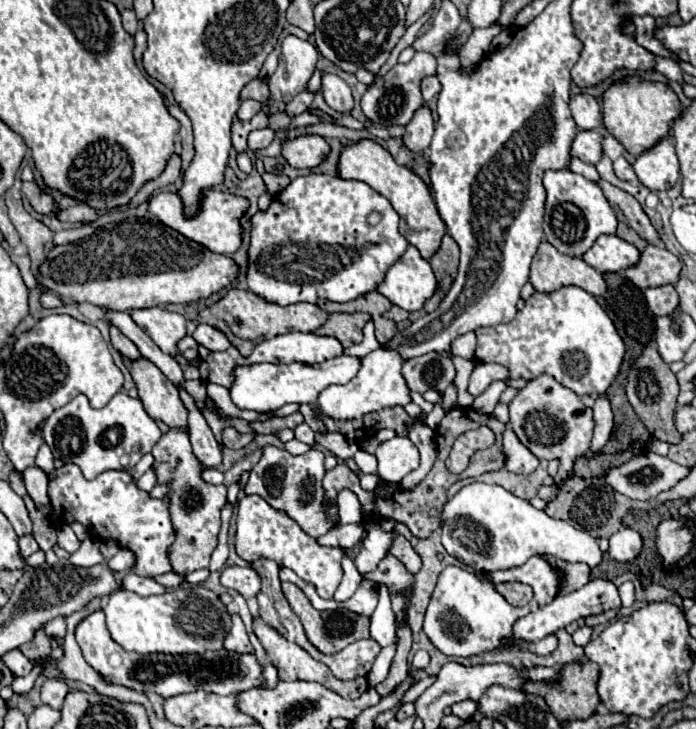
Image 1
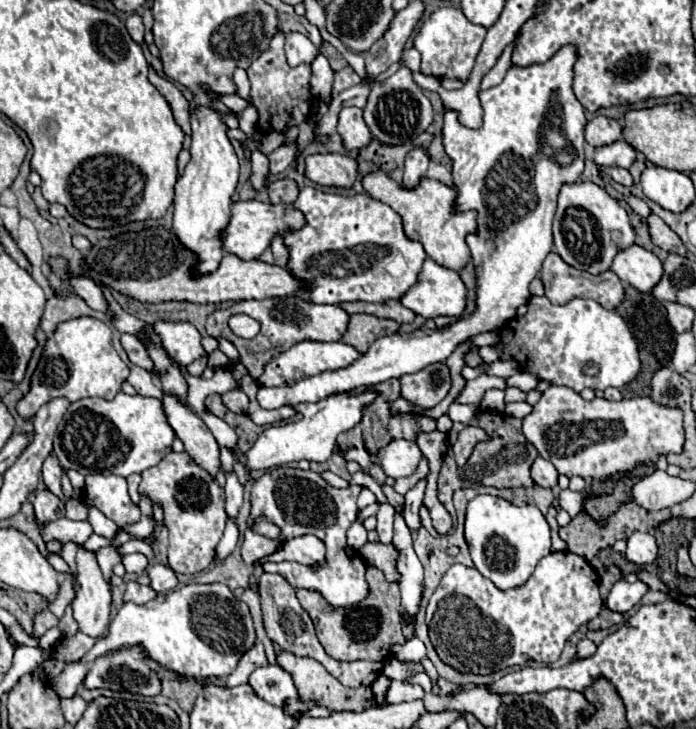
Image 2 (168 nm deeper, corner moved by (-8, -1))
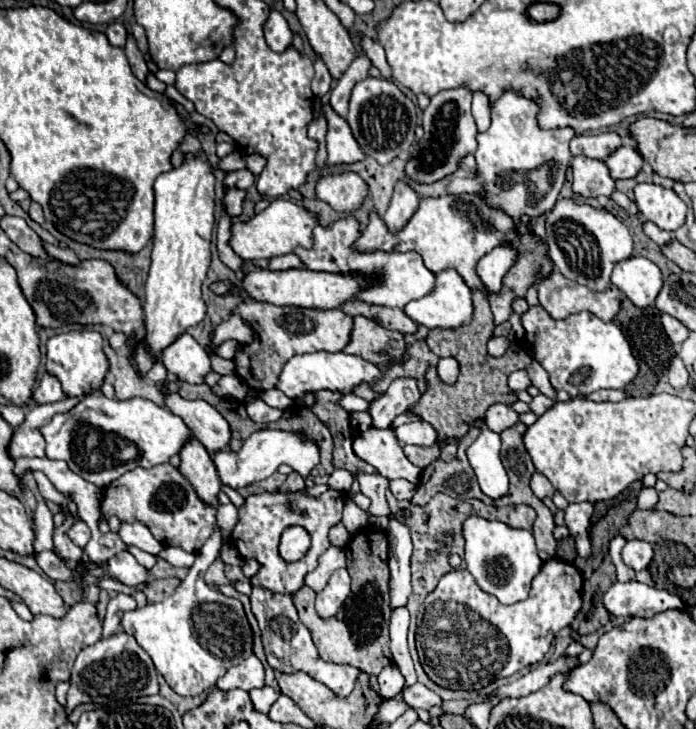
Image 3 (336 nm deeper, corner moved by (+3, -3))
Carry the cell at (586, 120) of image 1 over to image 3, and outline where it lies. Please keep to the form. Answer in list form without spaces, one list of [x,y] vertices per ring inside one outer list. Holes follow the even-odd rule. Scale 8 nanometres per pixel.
[[[601,132],[601,134],[581,134],[571,140],[573,156],[589,156],[597,160],[605,160],[613,150],[621,146],[621,136],[617,132]]]

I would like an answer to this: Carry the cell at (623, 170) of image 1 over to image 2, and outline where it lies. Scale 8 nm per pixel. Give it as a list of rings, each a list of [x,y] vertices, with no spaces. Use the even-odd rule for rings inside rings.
[[[600,166],[600,176],[610,176],[614,182],[622,184],[622,186],[632,186],[632,176],[626,168],[604,168]]]

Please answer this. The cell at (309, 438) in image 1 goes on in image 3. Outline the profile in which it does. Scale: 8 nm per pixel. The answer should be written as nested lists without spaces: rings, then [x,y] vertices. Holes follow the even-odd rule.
[[[263,428],[259,432],[253,432],[241,446],[239,452],[217,452],[213,458],[219,478],[223,484],[231,486],[231,488],[241,488],[241,486],[249,486],[253,482],[265,480],[271,474],[277,472],[277,468],[281,464],[289,464],[295,472],[299,472],[301,476],[309,476],[309,472],[319,464],[319,446],[315,444],[315,440],[307,438],[303,432],[287,432],[287,430],[269,430]]]

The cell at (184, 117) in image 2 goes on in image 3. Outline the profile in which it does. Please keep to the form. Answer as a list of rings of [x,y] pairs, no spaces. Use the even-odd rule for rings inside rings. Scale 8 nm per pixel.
[[[129,34],[127,44],[125,44],[125,54],[127,54],[127,58],[129,58],[129,64],[131,64],[133,74],[145,84],[145,82],[147,82],[147,76],[149,76],[149,68],[147,68],[145,58],[143,58],[143,54],[139,52],[139,48],[137,48],[137,44],[135,44],[135,38],[133,38],[131,34]]]

